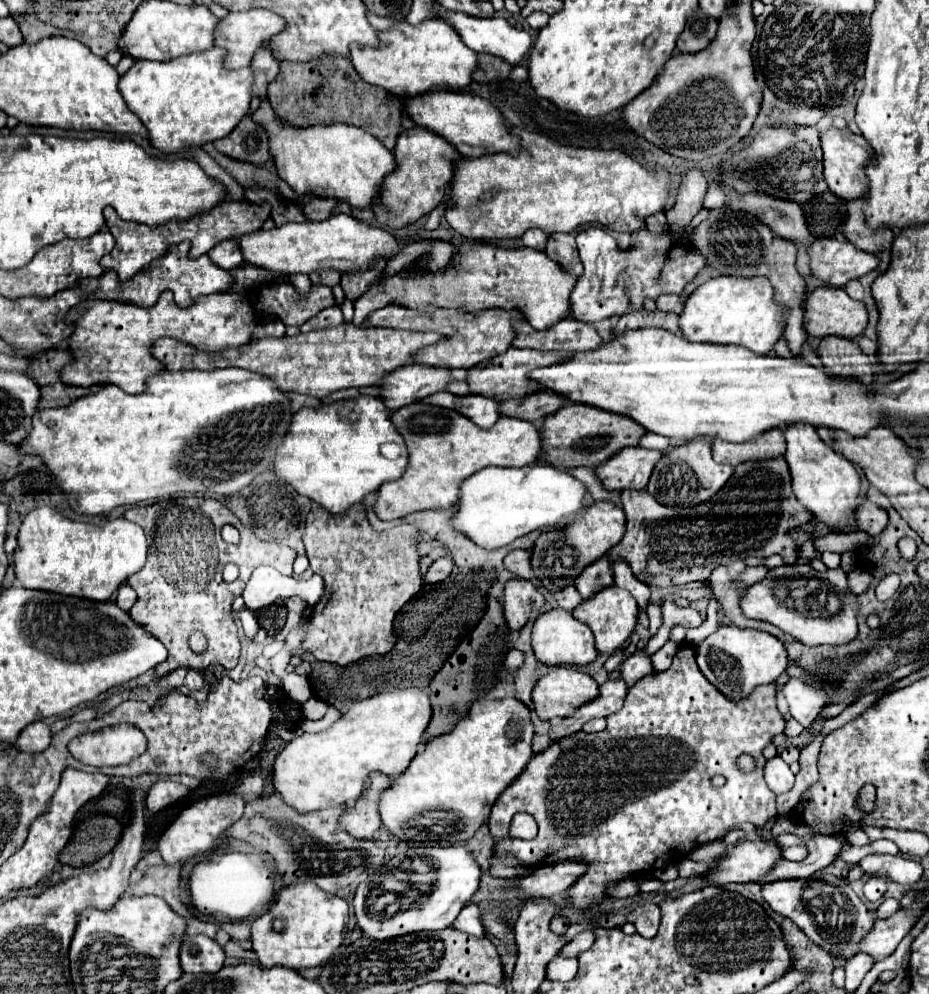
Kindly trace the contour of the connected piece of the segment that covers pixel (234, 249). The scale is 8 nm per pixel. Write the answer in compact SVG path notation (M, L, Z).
M228 239L228 241L222 241L218 245L214 245L214 249L208 253L208 257L222 265L222 269L232 269L232 267L238 267L242 263L242 255L240 255L240 247L234 239Z

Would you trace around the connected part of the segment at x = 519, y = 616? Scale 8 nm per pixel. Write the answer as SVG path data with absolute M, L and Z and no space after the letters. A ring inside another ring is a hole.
M512 579L506 583L502 607L510 629L520 631L526 625L530 611L540 609L542 605L544 605L544 595L536 589L532 581Z

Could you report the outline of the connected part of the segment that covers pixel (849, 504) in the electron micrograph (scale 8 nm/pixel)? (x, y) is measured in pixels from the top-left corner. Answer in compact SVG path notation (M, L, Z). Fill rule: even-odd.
M786 425L784 427L784 437L786 437L786 453L784 453L784 459L788 461L788 467L790 467L790 475L792 475L792 489L794 489L794 495L798 497L798 501L808 507L812 511L812 515L826 523L832 531L842 531L844 527L848 527L848 531L854 531L854 509L858 507L860 499L862 499L862 493L860 493L860 475L856 473L854 465L844 459L840 453L836 453L830 445L826 445L816 429L812 425Z

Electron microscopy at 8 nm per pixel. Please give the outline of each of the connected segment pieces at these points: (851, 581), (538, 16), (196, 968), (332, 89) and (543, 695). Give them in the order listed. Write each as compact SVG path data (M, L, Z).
M852 569L848 573L848 593L852 593L852 595L864 593L868 589L870 581L872 581L872 575L870 573L866 573L862 569Z
M534 11L526 21L528 21L528 25L530 25L532 29L542 29L542 27L548 23L548 19L550 19L548 13L544 13L544 11Z
M206 935L182 939L180 965L184 973L216 973L218 969L222 969L224 957L226 955L222 947Z
M330 57L330 61L282 61L280 73L268 85L268 101L278 117L296 127L310 127L316 123L348 123L372 133L386 149L394 149L404 105L400 97L386 93L382 87L360 79L356 69L344 57Z
M554 667L538 679L532 703L542 721L562 719L598 695L598 683L572 667Z

